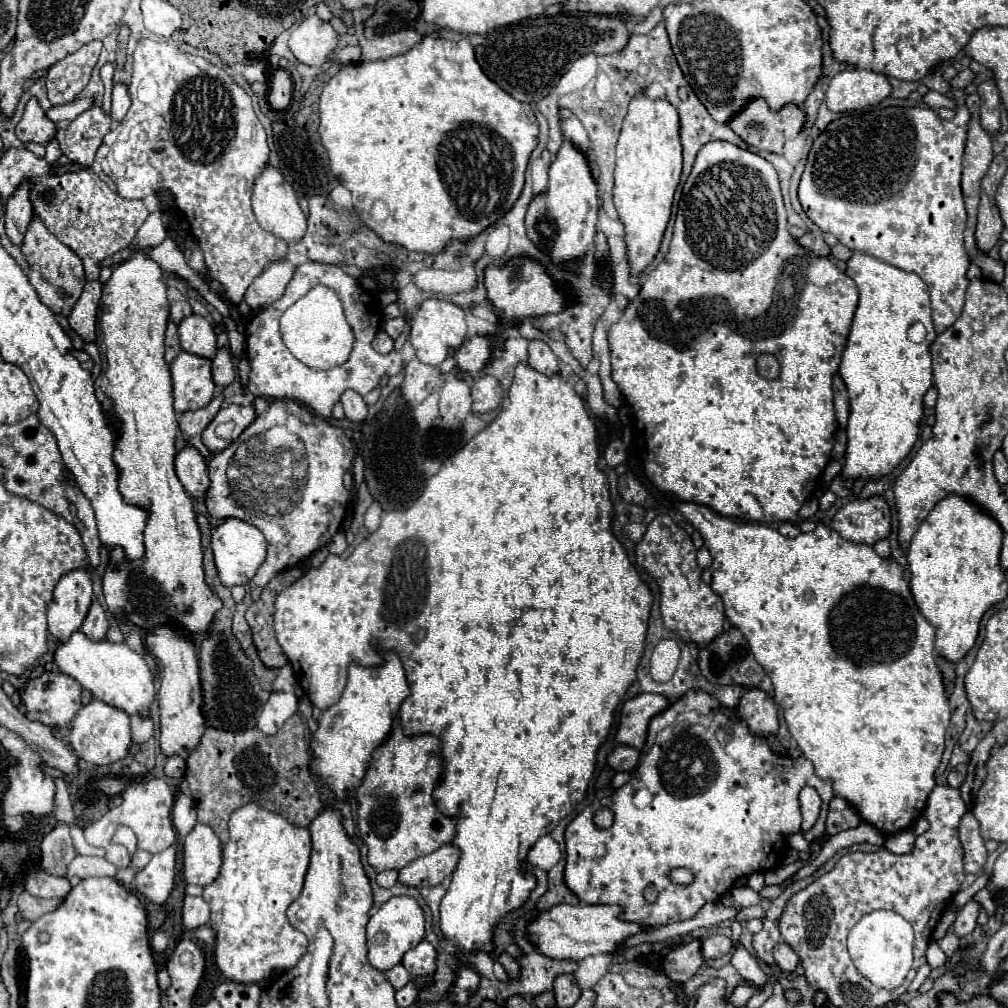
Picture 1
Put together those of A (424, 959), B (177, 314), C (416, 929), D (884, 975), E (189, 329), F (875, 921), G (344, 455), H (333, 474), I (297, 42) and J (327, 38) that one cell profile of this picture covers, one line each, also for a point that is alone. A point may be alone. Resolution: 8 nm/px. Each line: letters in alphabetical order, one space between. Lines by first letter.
A
B
C
D F
E
G H
I J

